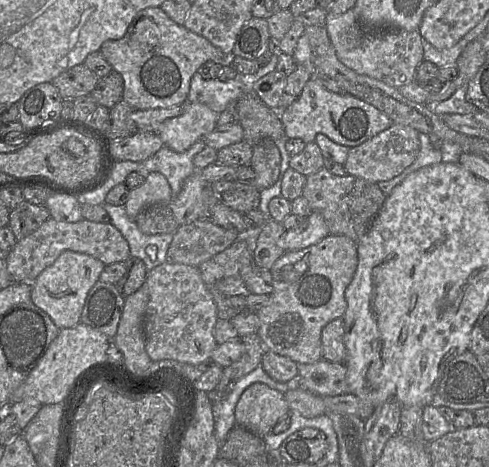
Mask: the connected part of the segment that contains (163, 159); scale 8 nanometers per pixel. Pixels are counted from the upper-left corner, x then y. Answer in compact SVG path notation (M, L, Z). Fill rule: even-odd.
M200 139L182 153L164 146L156 154L140 162L134 172L142 174L159 172L164 175L170 184L173 200L180 193L185 180L197 171L193 159L205 145L205 140Z

